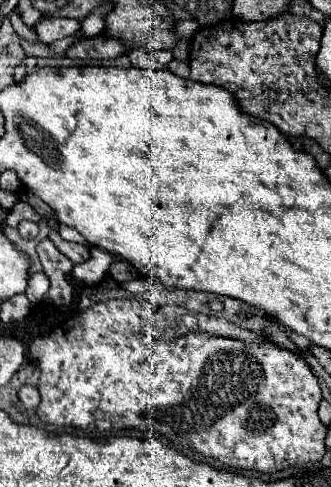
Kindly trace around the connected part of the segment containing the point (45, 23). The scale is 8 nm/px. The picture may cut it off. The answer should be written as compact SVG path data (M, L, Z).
M41 16L35 24L33 24L33 32L37 34L37 38L41 42L55 42L59 38L65 36L73 36L79 32L79 22L71 20L71 18L57 18L57 16Z

